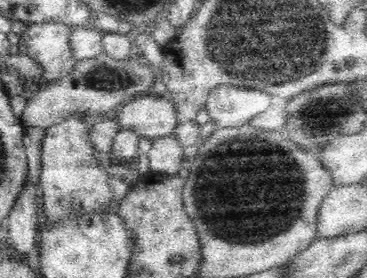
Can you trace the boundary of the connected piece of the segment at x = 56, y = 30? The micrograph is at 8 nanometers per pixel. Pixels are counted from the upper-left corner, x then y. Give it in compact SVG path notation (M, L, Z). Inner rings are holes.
M60 21L31 23L24 44L27 53L47 70L45 82L67 76L77 64L68 45L72 27Z

